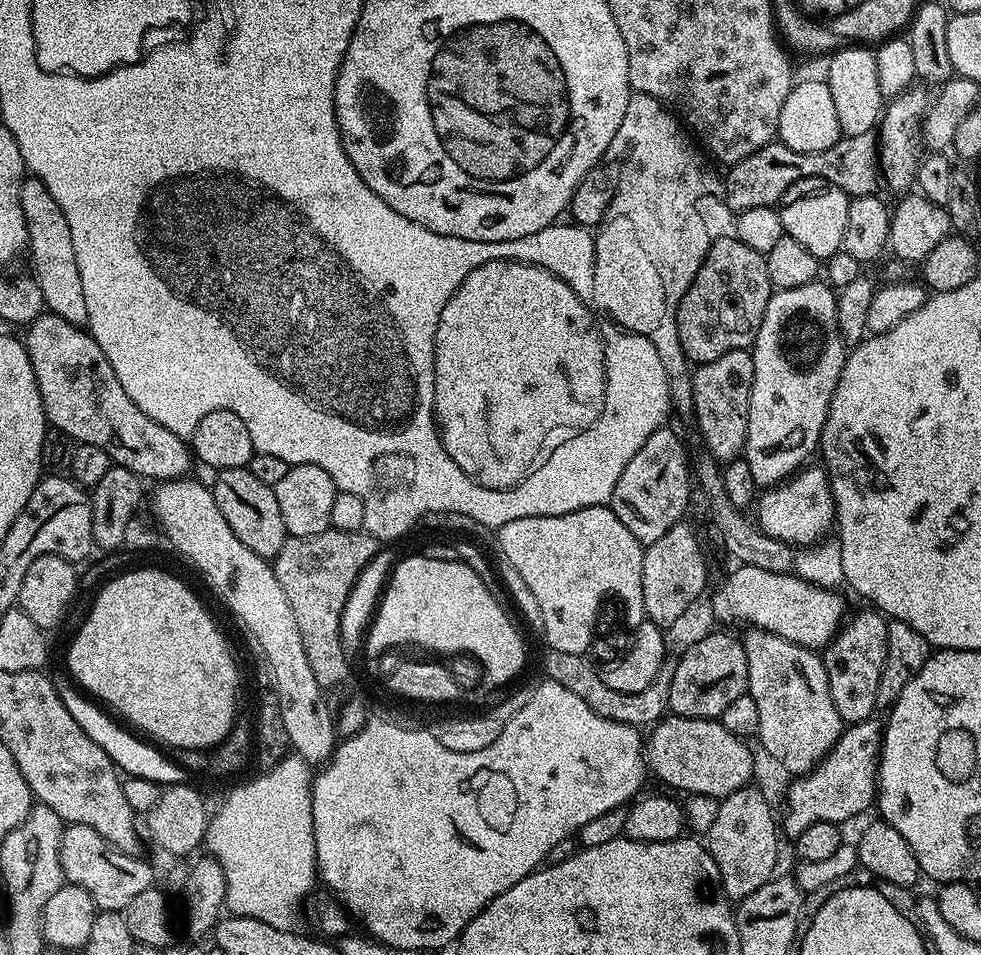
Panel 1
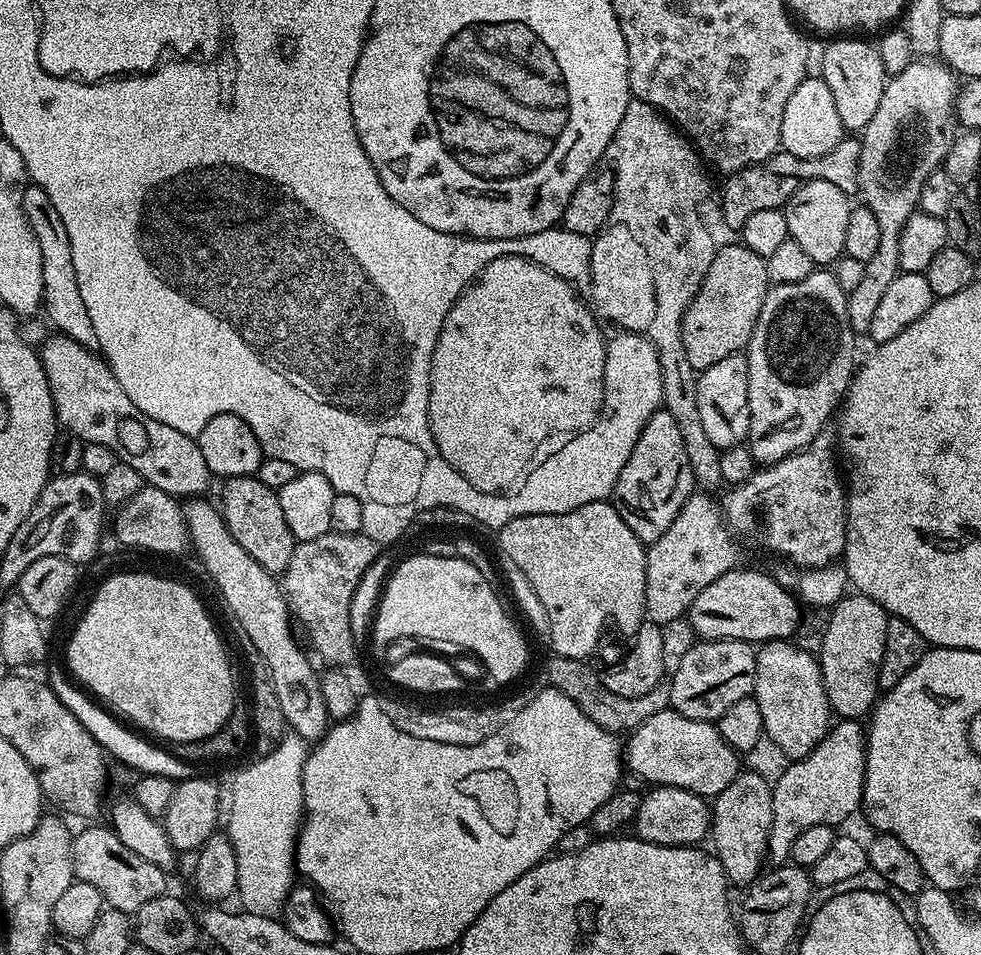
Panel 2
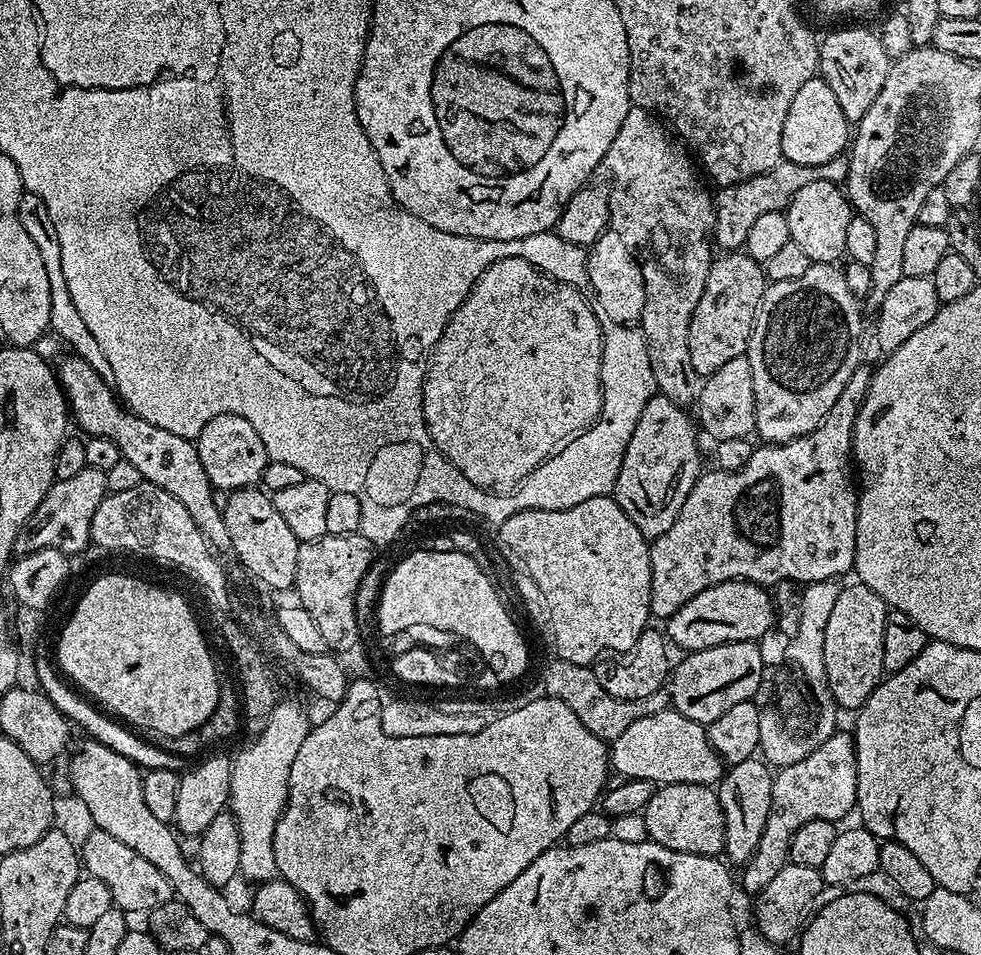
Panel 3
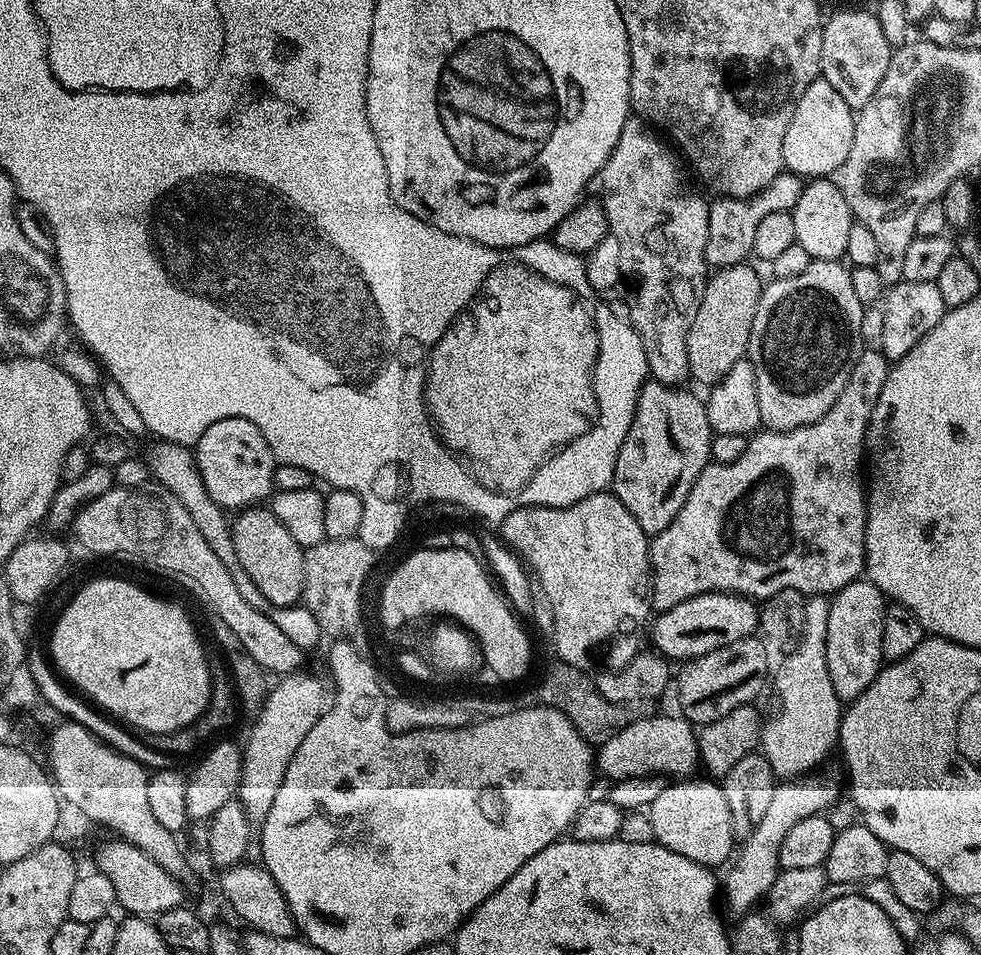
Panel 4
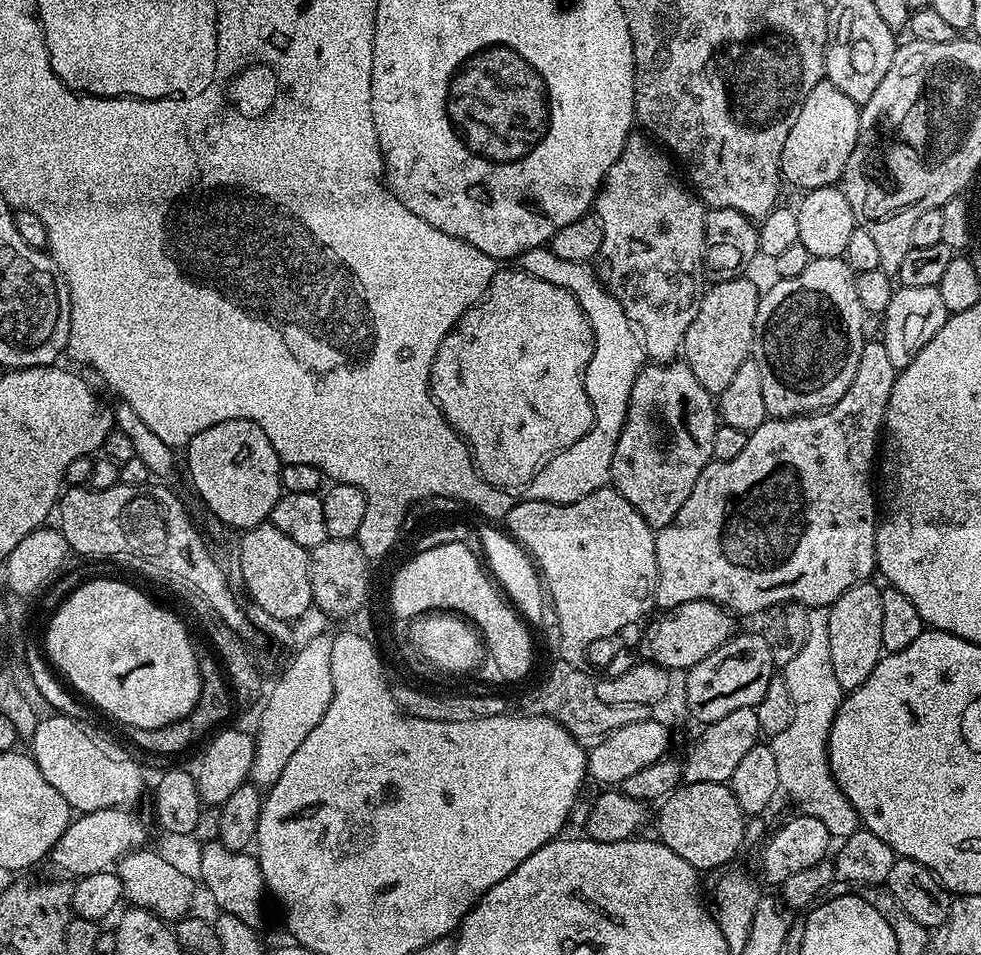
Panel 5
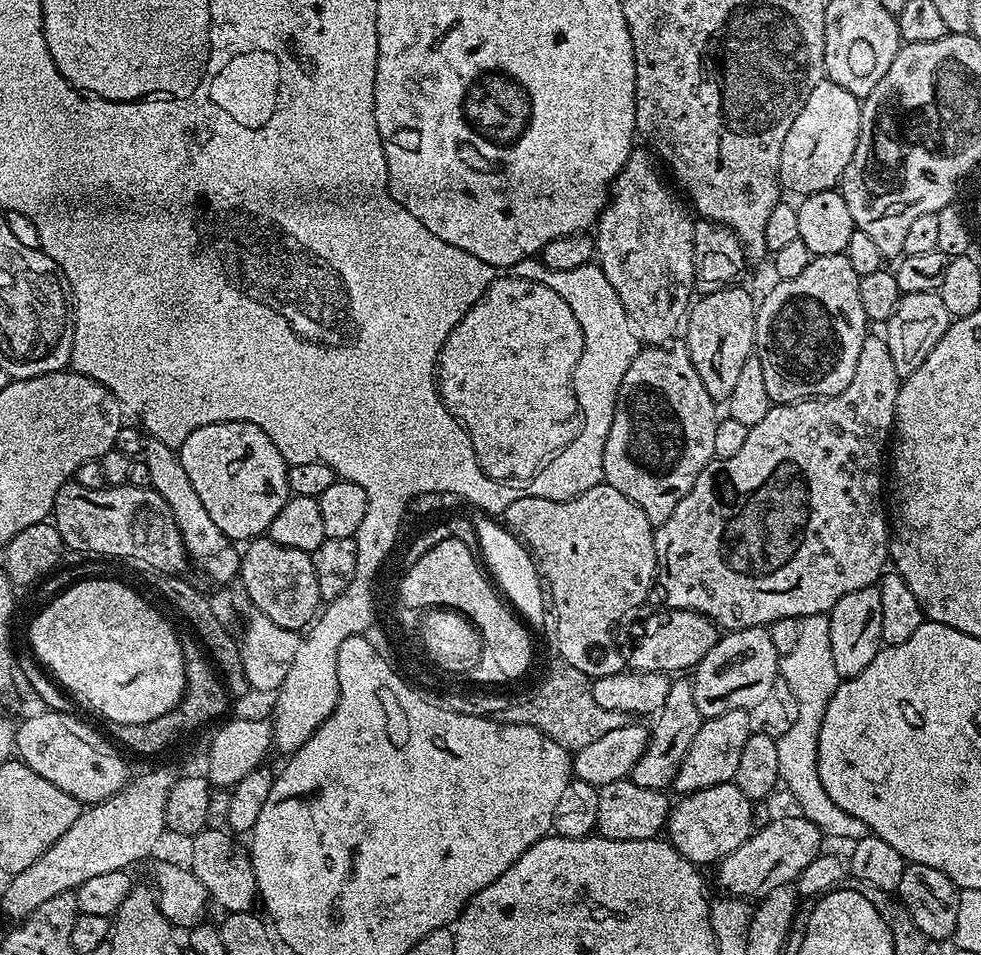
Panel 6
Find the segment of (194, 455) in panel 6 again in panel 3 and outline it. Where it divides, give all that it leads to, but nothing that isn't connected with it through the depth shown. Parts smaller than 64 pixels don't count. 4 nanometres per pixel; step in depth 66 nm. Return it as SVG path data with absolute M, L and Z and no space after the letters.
M218 414L202 426L202 434L194 441L198 450L198 458L202 458L202 466L206 470L206 478L210 478L213 489L227 494L239 488L251 488L261 483L264 467L269 458L266 446L262 446L262 438L246 418L238 414Z

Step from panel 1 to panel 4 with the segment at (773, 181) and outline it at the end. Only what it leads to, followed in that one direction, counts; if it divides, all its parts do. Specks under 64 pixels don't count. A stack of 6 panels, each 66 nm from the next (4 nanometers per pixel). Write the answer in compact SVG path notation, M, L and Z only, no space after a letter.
M787 170L780 172L770 186L761 192L755 192L747 200L739 200L733 196L717 195L708 205L708 229L706 230L706 262L709 269L729 268L735 264L743 264L752 256L754 246L754 230L758 230L758 222L766 218L766 214L775 212L791 212L802 194L805 181Z

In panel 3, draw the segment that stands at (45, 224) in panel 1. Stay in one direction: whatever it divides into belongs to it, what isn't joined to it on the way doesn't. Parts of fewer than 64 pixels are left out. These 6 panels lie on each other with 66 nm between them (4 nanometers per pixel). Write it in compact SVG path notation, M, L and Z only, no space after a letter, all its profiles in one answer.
M25 191L24 197L18 206L18 218L22 222L22 230L30 234L30 239L34 241L34 246L38 246L38 254L42 254L42 262L46 262L46 276L50 278L50 329L61 345L69 344L71 351L75 355L81 356L90 366L94 366L98 378L106 382L106 386L115 389L114 370L110 362L106 359L106 354L102 354L102 349L98 347L98 341L94 334L82 322L82 314L74 306L74 298L70 298L70 290L66 290L66 278L62 274L62 246L58 246L58 230L54 230L54 221L50 219L50 210L46 210L46 202L38 198L38 194Z

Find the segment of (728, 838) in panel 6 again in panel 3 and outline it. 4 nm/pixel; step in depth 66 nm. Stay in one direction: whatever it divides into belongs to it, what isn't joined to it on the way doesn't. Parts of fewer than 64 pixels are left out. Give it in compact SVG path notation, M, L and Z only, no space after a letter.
M666 784L657 787L642 813L647 839L682 854L719 857L724 851L724 811L720 794L707 784Z

